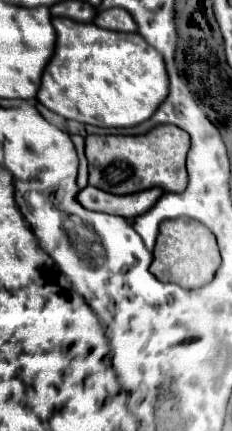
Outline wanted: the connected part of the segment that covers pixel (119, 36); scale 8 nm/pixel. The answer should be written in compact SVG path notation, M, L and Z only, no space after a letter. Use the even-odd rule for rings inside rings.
M55 17L55 53L43 71L37 101L53 113L87 125L133 127L149 119L167 97L169 81L163 57L137 33L99 29L93 23L77 23Z

